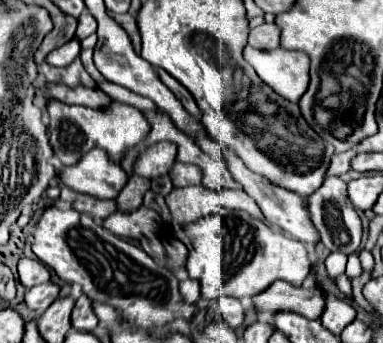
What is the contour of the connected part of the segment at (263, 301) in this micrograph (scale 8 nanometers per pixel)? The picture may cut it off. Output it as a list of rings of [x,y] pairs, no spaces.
[[[276,281],[272,283],[266,291],[262,291],[260,295],[252,297],[254,309],[258,313],[280,313],[280,311],[290,311],[290,313],[298,313],[306,319],[318,319],[324,311],[324,293],[316,287],[292,287],[290,283],[284,281]]]

